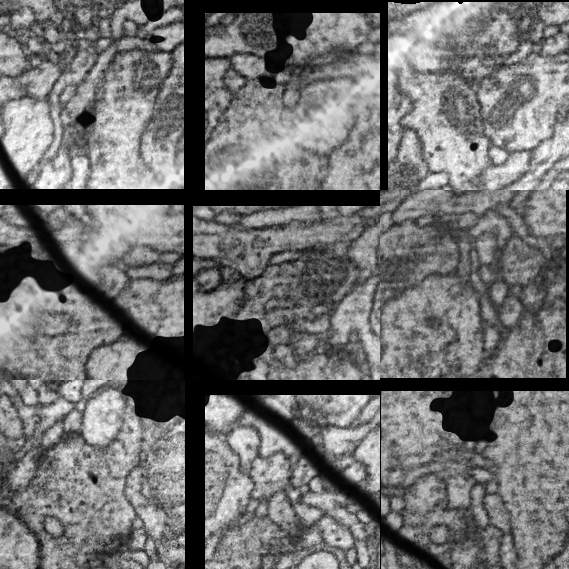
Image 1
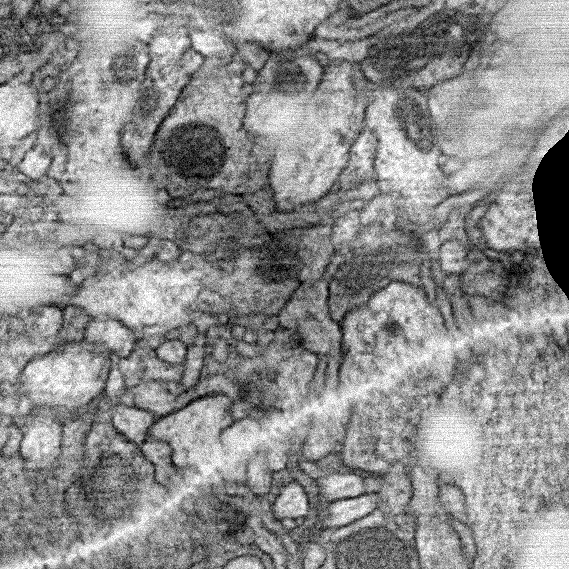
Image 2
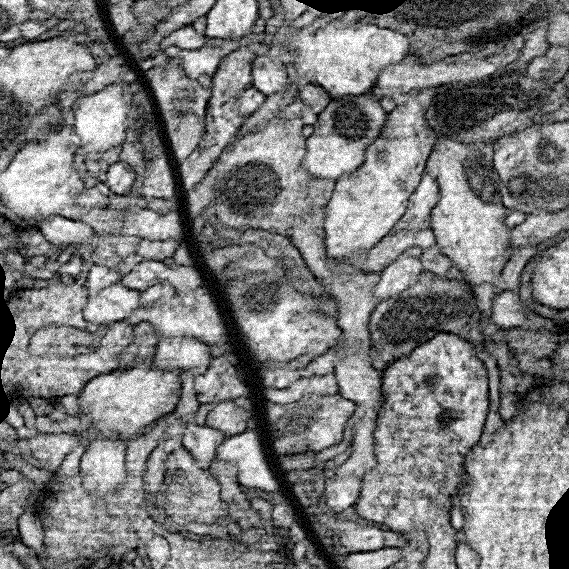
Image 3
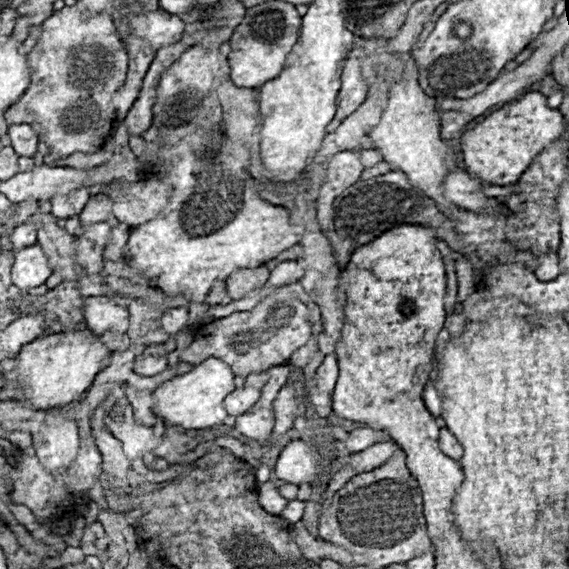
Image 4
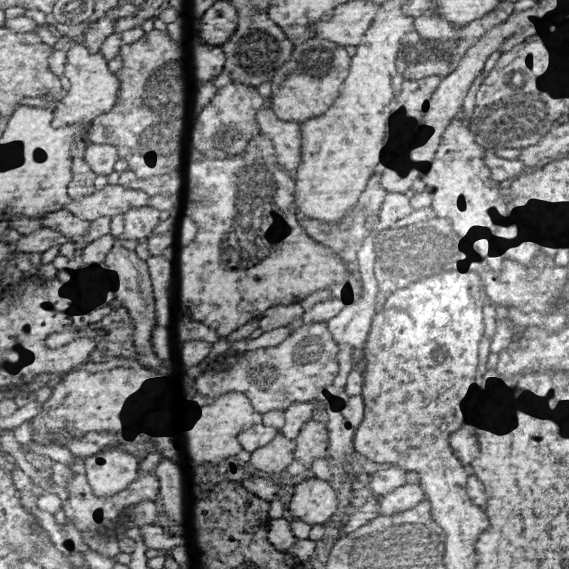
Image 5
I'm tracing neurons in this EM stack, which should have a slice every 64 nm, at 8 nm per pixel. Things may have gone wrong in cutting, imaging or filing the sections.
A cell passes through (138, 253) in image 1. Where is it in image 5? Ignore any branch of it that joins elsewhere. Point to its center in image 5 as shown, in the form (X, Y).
(157, 244)

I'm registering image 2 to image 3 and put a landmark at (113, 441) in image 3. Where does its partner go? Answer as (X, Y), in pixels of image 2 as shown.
(49, 426)

